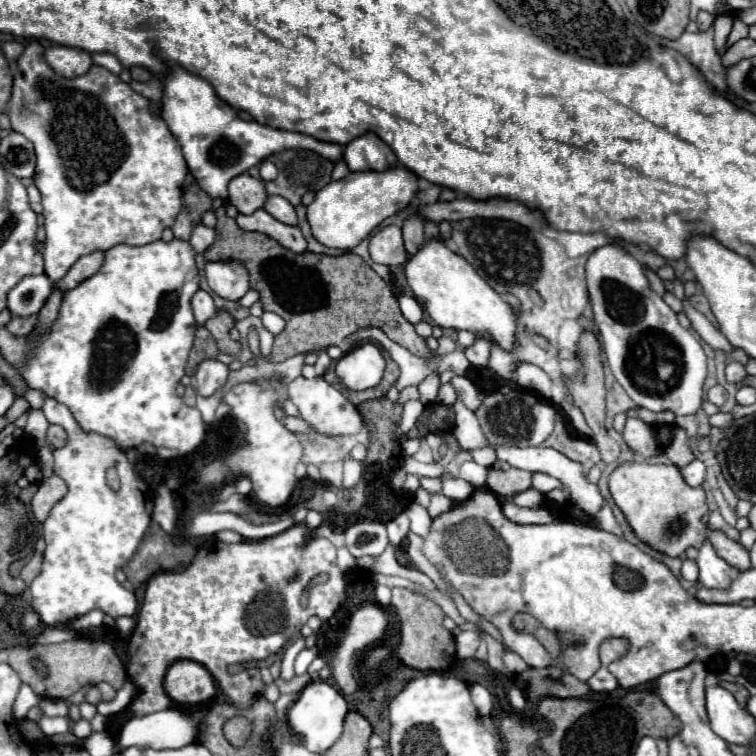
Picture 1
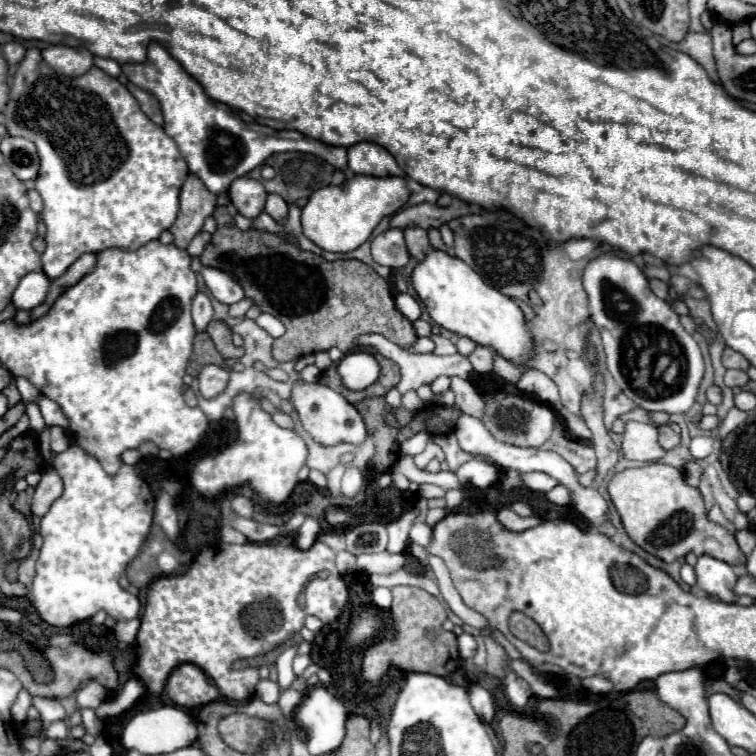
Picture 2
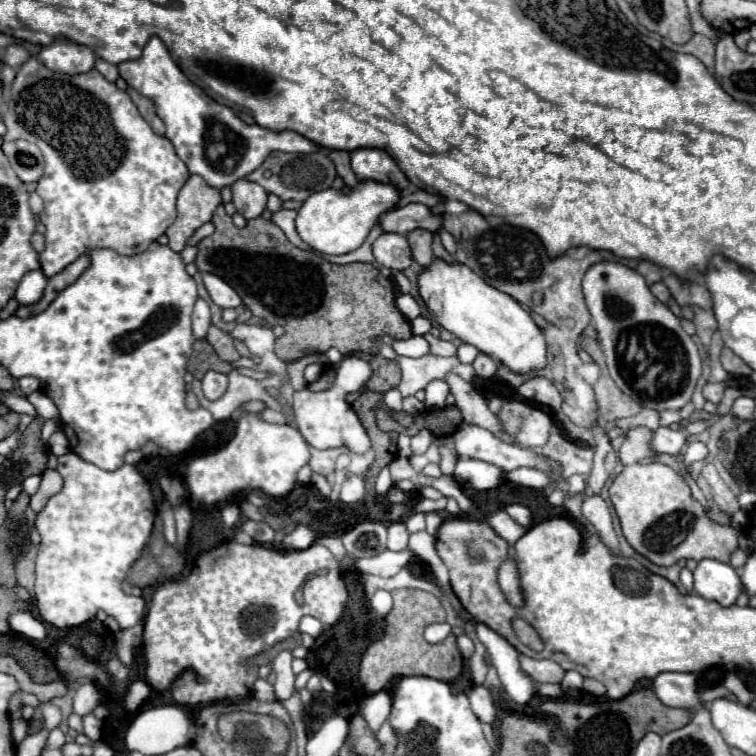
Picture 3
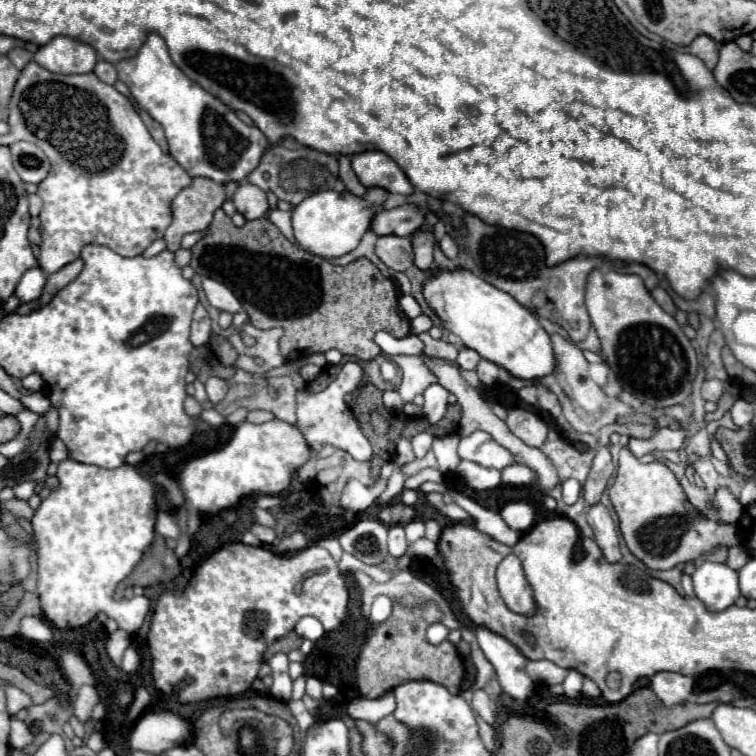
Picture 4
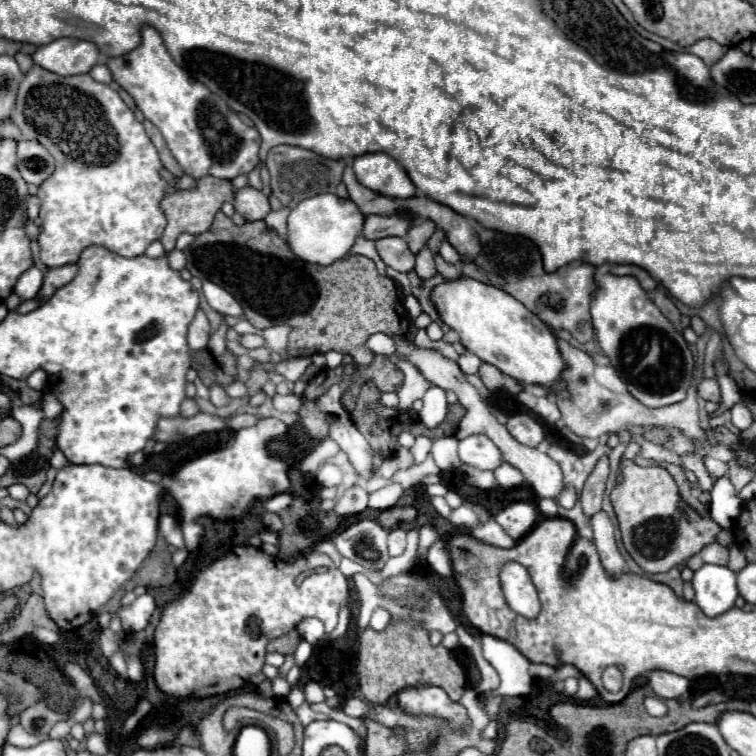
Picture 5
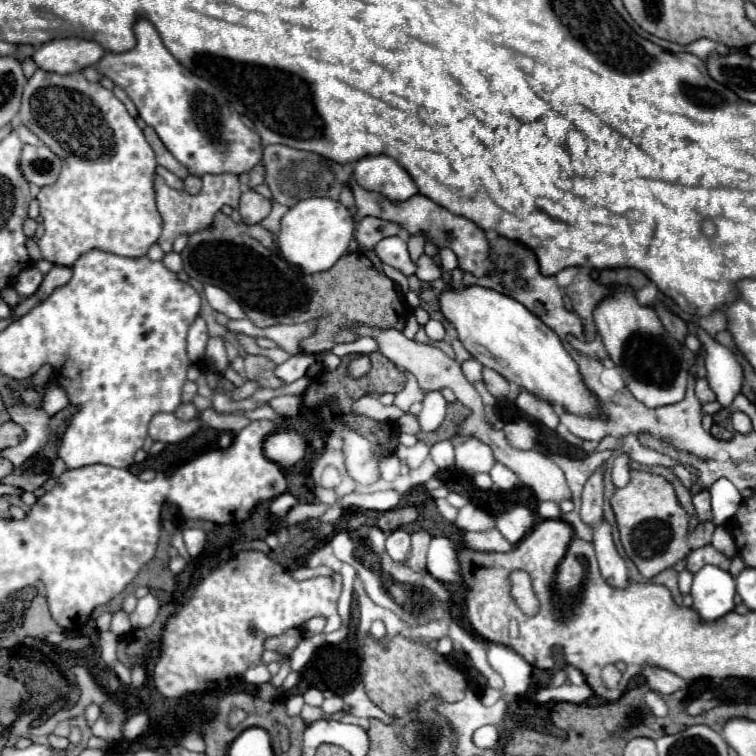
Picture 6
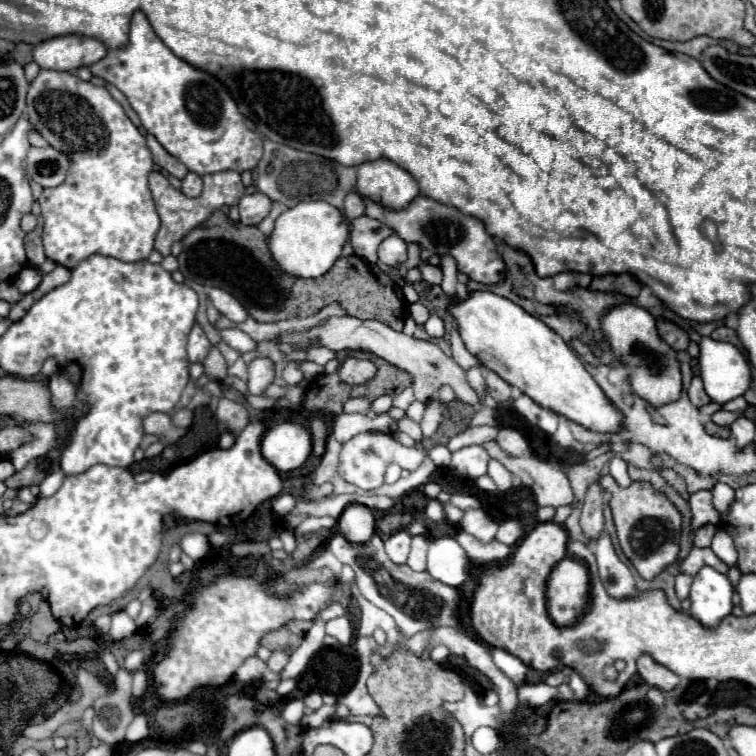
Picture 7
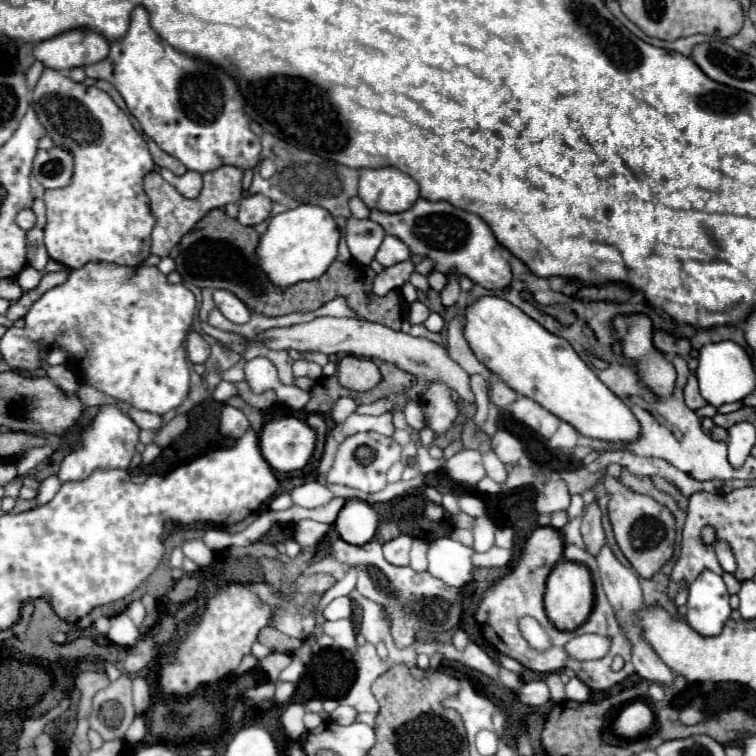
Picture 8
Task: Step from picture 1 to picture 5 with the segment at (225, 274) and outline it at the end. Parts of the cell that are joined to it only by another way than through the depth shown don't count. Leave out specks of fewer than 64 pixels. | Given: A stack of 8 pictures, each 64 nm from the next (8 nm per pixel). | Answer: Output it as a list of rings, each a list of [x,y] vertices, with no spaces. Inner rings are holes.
[[[206,280],[204,286],[202,286],[202,292],[204,292],[208,304],[216,312],[220,312],[224,316],[242,316],[242,308],[240,308],[238,300],[230,292],[226,292],[224,288],[220,288],[218,284]]]

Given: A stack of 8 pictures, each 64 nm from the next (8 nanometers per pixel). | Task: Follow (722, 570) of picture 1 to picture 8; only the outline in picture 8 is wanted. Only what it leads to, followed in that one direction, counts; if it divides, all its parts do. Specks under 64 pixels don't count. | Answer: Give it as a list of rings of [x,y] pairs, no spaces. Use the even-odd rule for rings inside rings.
[[[704,570],[692,584],[686,622],[702,636],[718,636],[730,618],[730,594],[722,576]]]

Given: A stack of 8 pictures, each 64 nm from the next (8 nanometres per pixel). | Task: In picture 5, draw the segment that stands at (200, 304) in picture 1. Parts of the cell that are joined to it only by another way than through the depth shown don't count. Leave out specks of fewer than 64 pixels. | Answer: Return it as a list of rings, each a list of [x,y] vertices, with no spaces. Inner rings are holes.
[[[198,310],[192,324],[190,324],[190,330],[188,330],[188,346],[190,346],[190,350],[198,352],[198,350],[206,348],[208,338],[210,338],[208,318],[206,318],[206,314],[202,310]]]

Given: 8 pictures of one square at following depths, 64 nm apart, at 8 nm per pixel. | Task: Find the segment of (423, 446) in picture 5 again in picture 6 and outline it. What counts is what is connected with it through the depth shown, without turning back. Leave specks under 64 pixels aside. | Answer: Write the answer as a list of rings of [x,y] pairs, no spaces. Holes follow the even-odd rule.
[[[418,440],[414,448],[404,448],[404,460],[406,460],[406,464],[410,468],[416,468],[416,466],[420,466],[424,462],[428,452],[430,452],[430,446],[426,442]]]

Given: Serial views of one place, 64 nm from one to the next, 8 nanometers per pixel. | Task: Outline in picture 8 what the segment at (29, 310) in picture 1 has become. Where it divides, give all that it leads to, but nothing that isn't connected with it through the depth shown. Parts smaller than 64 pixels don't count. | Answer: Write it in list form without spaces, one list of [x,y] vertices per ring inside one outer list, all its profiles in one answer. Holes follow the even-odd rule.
[[[26,266],[26,268],[18,274],[16,282],[18,282],[18,286],[20,286],[24,292],[28,292],[28,290],[32,290],[32,288],[38,286],[40,278],[42,278],[42,272],[38,272],[38,270],[32,268],[32,266]]]

